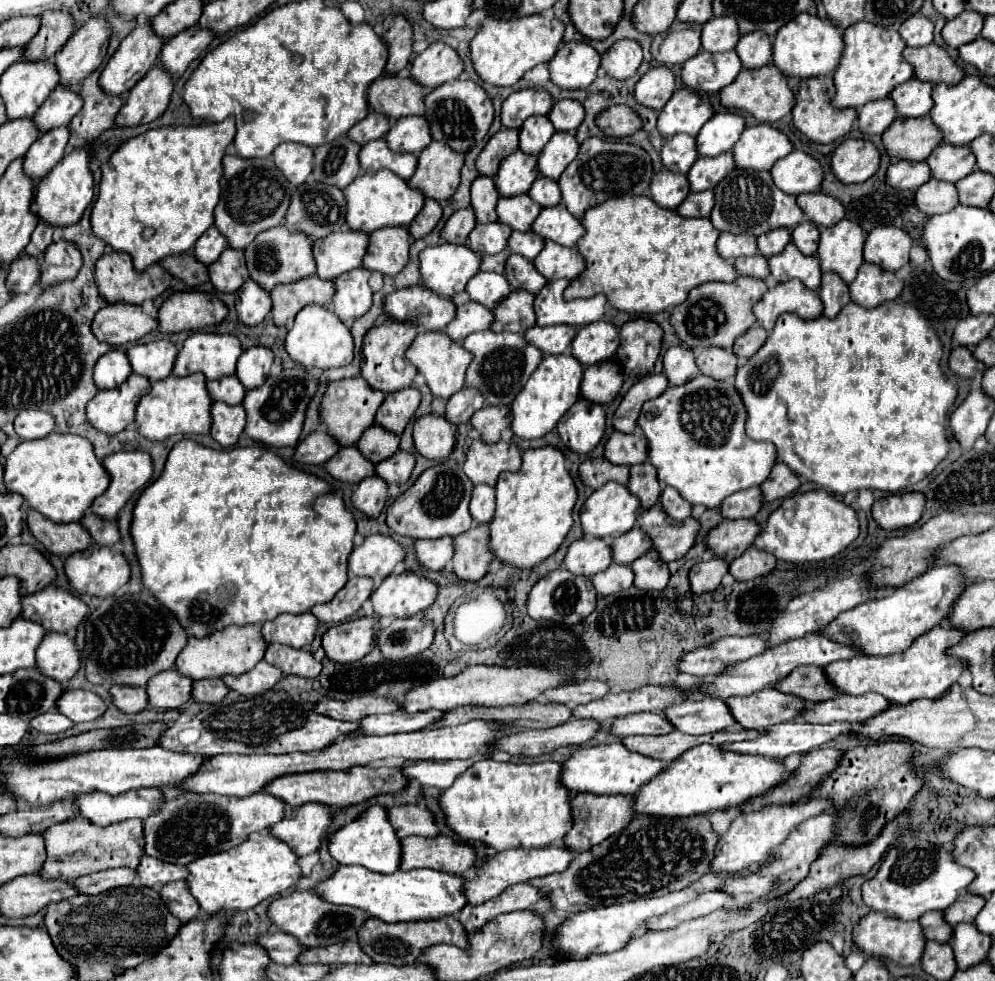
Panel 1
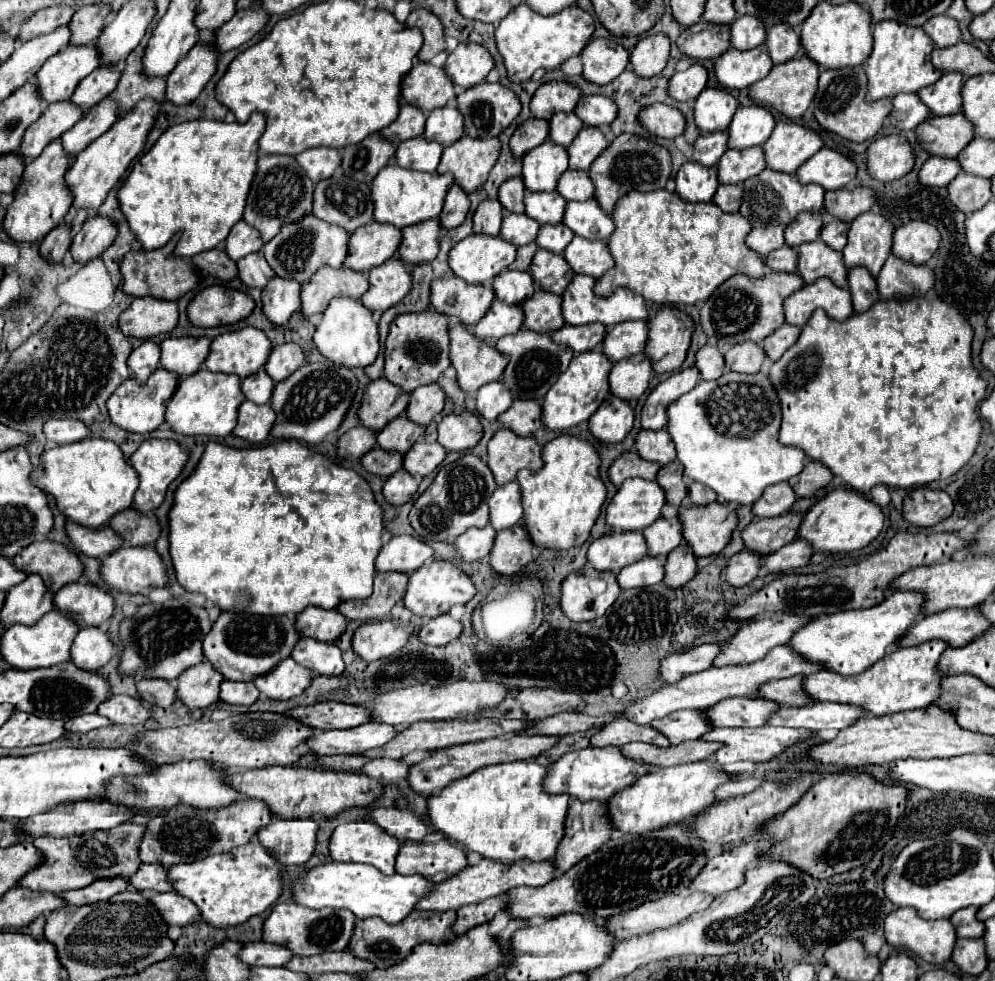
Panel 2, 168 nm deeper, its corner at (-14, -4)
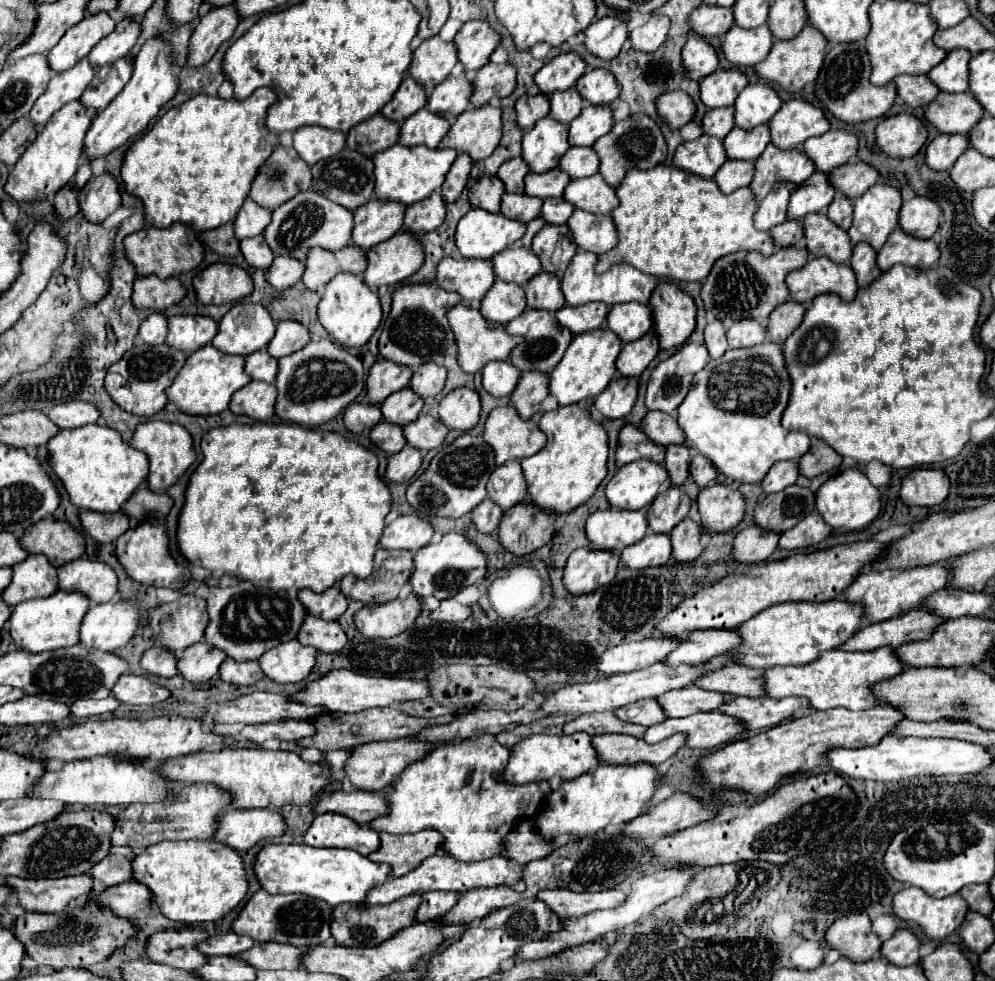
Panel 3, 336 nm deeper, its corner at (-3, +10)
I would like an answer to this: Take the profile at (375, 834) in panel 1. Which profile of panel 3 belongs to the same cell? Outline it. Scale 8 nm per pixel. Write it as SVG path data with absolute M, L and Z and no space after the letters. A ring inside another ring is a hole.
M323 813L317 815L307 829L303 837L305 845L311 847L341 847L341 849L353 849L361 855L369 855L379 849L379 833L361 827L349 817L335 815L335 813Z

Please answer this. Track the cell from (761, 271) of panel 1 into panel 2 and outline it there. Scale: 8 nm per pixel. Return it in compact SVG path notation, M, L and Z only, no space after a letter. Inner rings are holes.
M780 247L776 251L772 251L770 255L764 257L766 267L770 271L780 271L780 273L794 273L796 265L798 265L798 251L792 247Z

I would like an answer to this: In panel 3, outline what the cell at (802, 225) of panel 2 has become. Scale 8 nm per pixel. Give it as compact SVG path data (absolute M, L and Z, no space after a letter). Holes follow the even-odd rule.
M815 171L803 185L797 185L789 201L789 219L803 219L807 213L823 213L837 193L827 181L827 173Z

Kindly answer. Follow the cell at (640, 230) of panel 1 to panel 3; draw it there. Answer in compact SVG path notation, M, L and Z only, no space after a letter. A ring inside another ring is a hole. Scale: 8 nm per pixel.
M655 165L655 169L651 171L649 169L627 171L627 177L623 179L621 187L617 187L617 197L619 197L619 207L611 215L617 225L619 245L599 256L595 266L597 274L609 270L617 262L625 261L649 275L669 277L675 281L703 281L709 275L713 263L723 255L743 249L761 251L763 255L775 253L775 243L771 241L771 235L767 231L755 229L753 225L757 201L755 195L751 193L751 187L741 187L731 195L725 195L717 187L715 179L695 177L693 173L677 169L675 165Z

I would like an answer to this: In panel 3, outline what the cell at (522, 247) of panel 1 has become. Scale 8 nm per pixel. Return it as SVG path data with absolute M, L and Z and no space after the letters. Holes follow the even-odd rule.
M549 197L549 199L545 199L545 203L543 203L541 217L543 217L547 223L563 225L563 223L567 223L567 219L571 217L573 209L575 209L575 207L573 207L569 201L565 201L563 197L561 197L561 199Z

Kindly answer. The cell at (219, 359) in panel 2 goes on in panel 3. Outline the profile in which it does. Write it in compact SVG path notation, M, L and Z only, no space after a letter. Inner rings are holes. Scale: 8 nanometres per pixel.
M237 303L219 323L213 345L223 353L251 355L265 349L275 335L275 323L263 305Z

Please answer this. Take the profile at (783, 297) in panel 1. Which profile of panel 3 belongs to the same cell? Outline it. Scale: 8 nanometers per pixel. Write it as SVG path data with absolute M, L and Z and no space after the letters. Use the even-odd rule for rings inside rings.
M827 257L811 259L805 267L791 271L787 275L787 287L791 299L805 305L823 293L835 293L845 301L853 301L859 289L851 265L835 265Z

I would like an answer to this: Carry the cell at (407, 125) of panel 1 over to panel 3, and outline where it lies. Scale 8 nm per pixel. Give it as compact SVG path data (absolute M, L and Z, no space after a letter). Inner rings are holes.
M465 73L459 77L449 75L429 95L427 109L453 123L457 115L461 115L469 107L469 99L471 99L471 79Z

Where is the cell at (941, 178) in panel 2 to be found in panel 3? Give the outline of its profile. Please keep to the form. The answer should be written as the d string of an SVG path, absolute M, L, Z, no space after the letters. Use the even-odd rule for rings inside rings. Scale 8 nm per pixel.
M941 133L937 139L933 139L927 147L927 165L931 169L951 169L953 163L959 159L959 155L969 147L967 135L953 135L953 133Z

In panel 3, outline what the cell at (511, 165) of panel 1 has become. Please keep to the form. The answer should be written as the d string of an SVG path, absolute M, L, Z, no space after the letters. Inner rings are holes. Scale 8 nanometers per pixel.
M543 117L523 137L523 159L535 173L545 173L559 165L559 159L569 149L567 125L553 117Z

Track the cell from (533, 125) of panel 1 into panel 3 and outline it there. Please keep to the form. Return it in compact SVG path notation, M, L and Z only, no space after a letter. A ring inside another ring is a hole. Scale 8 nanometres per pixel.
M575 87L561 93L553 93L549 99L551 99L551 117L561 123L571 123L585 107L585 101L583 97L579 97L579 91Z

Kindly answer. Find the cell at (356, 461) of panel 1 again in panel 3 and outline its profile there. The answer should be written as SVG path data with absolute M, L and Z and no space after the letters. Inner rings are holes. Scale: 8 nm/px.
M379 421L373 431L371 431L371 441L383 449L387 455L399 453L407 441L403 437L403 429L399 429L399 425L391 425L389 421Z

